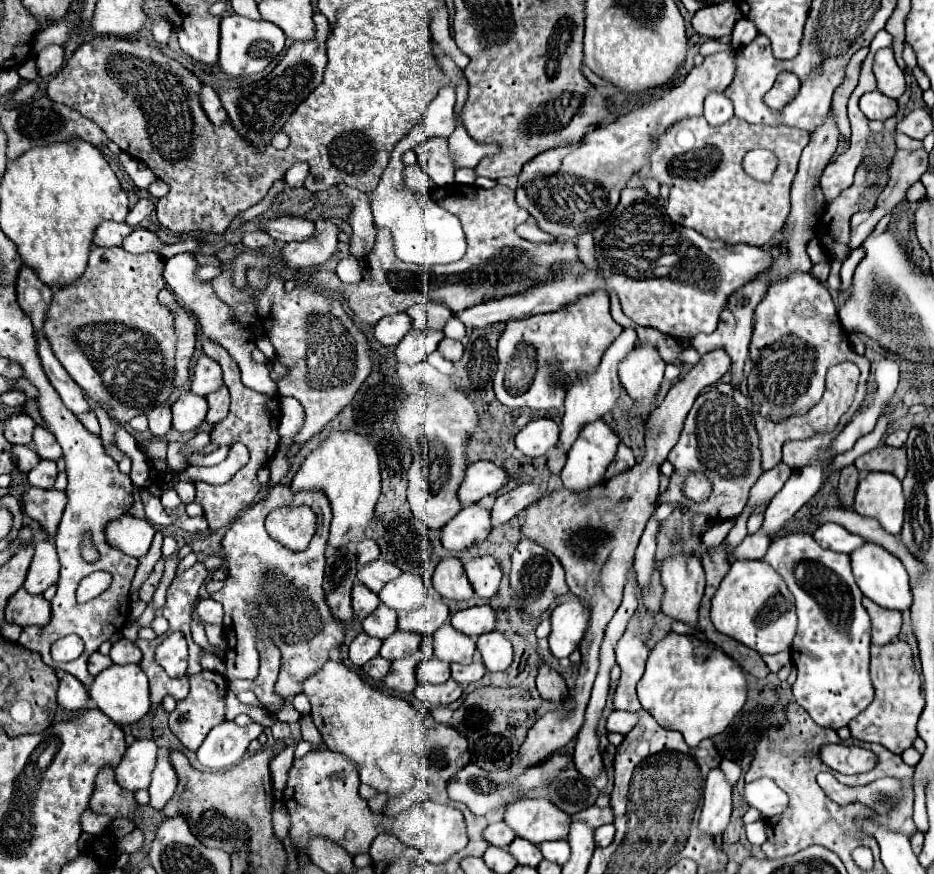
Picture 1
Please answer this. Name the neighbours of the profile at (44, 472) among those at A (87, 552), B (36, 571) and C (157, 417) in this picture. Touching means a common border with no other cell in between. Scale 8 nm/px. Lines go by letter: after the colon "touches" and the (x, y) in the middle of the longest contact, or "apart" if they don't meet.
A: apart
B: apart
C: apart

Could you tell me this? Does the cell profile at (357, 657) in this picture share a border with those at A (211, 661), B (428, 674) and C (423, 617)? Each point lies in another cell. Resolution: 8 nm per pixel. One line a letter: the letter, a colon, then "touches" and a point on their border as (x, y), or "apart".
A: apart
B: apart
C: apart

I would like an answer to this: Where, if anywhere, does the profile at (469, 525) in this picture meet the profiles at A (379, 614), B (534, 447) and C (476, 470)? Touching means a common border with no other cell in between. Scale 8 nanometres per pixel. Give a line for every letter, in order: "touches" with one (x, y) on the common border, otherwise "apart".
A: apart
B: apart
C: touches (469, 504)

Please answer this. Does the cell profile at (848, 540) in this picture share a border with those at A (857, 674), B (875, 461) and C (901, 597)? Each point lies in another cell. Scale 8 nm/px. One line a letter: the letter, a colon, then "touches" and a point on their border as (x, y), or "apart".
A: touches (827, 548)
B: apart
C: touches (858, 546)

